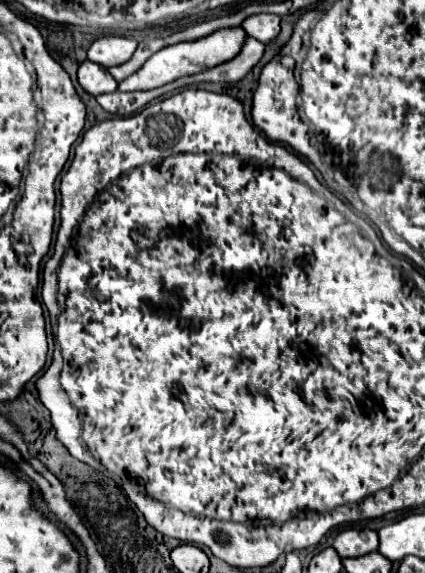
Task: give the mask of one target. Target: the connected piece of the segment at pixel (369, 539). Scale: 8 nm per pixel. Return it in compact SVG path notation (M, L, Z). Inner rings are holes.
M346 529L336 535L332 547L340 557L360 557L376 551L378 535L372 529Z

